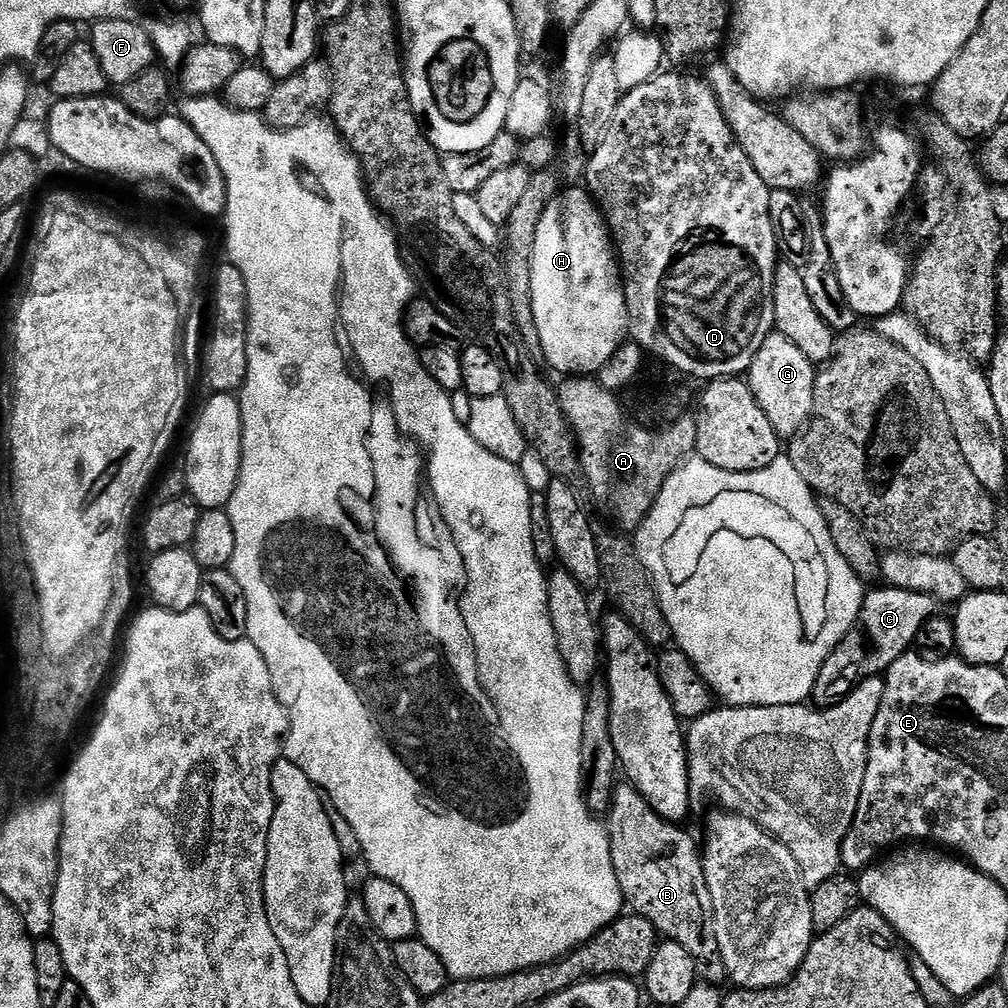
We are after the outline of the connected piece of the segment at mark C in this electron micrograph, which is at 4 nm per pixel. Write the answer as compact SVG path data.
M879 587L865 595L856 625L832 651L830 658L826 658L810 697L815 707L823 710L839 704L864 680L871 676L884 676L888 667L915 645L918 630L922 630L924 623L937 615L935 596L901 588Z

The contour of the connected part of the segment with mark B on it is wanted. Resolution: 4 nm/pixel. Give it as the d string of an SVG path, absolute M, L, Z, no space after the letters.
M620 782L612 793L612 806L606 813L606 827L610 837L610 858L614 874L618 874L618 886L624 895L624 903L635 915L645 916L664 940L678 942L690 953L696 963L696 975L701 981L713 986L725 983L726 973L722 954L716 937L716 919L710 890L706 886L704 861L698 840L683 832L679 823L663 820L638 794L638 790L627 782Z

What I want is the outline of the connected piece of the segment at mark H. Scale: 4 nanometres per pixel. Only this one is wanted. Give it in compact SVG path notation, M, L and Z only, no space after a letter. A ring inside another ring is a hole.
M580 186L561 191L546 206L542 222L538 222L532 269L526 273L526 280L532 287L532 320L536 323L536 336L540 339L540 348L549 366L556 372L565 372L563 375L568 378L588 378L599 373L606 362L610 362L612 355L625 343L630 325L612 233L604 222L604 215L596 207L595 200L583 187L576 187Z

